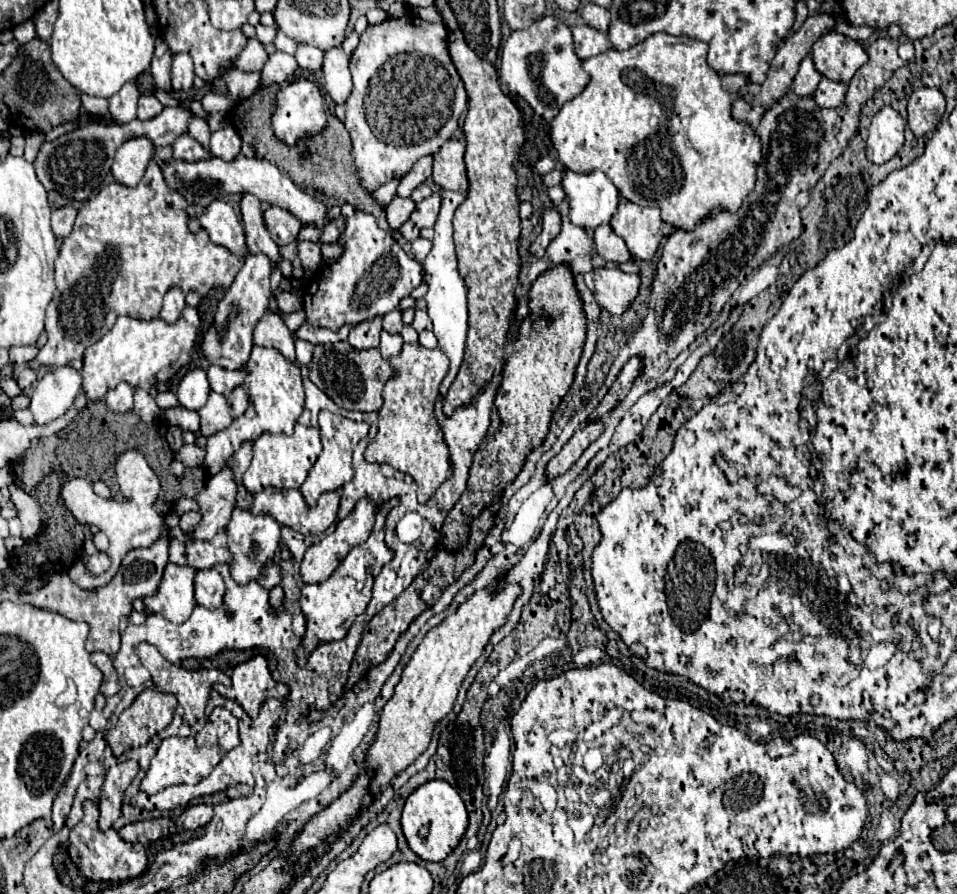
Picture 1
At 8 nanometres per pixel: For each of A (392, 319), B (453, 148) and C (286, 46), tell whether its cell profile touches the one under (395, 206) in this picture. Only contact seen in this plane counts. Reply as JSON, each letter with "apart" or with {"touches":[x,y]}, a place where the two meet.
{"A":"apart","B":"apart","C":"apart"}

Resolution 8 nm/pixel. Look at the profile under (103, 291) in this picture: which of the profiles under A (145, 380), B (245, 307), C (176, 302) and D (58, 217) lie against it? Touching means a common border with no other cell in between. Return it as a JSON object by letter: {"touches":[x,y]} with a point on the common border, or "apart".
{"A":{"touches":[113,326]},"B":{"touches":[237,273]},"C":{"touches":[165,294]},"D":{"touches":[73,225]}}

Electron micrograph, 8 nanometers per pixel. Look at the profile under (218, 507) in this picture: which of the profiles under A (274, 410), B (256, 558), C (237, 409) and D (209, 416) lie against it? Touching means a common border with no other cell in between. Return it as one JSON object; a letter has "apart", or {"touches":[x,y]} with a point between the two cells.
{"A":{"touches":[218,471]},"B":{"touches":[230,517]},"C":"apart","D":"apart"}

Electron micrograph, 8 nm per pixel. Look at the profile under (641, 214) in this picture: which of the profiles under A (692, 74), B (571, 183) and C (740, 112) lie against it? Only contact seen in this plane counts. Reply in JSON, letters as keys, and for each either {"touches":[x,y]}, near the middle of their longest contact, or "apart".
{"A":{"touches":[644,206]},"B":{"touches":[615,210]},"C":"apart"}

